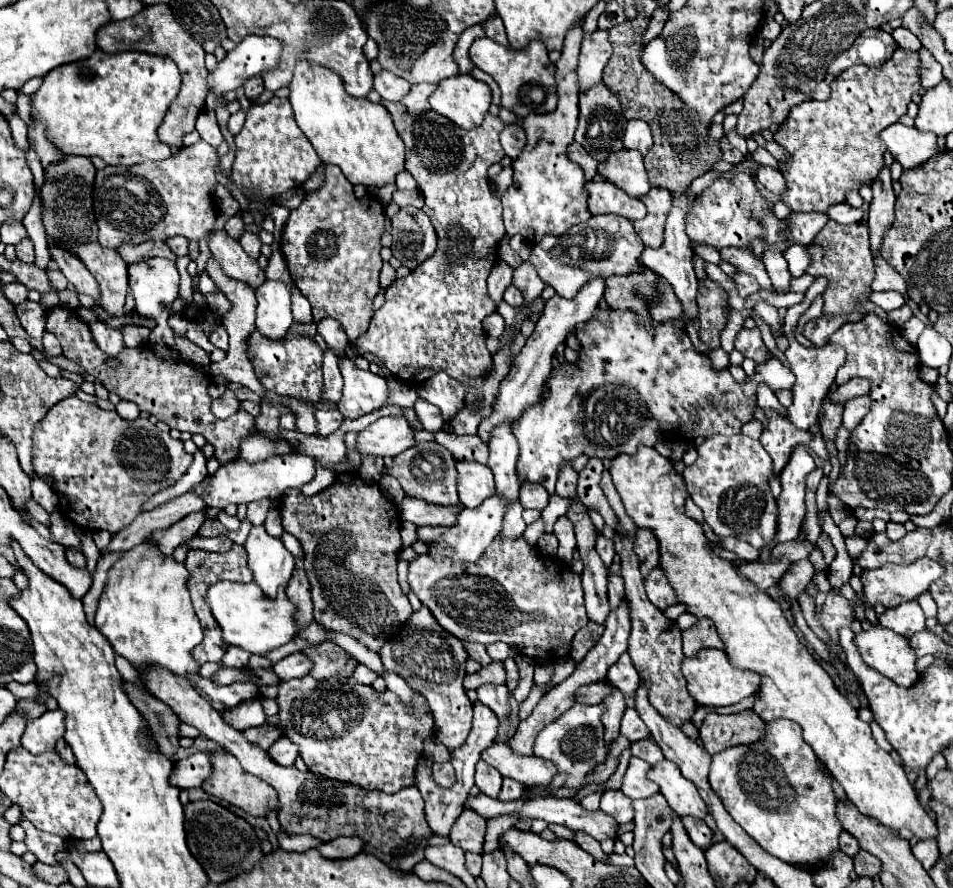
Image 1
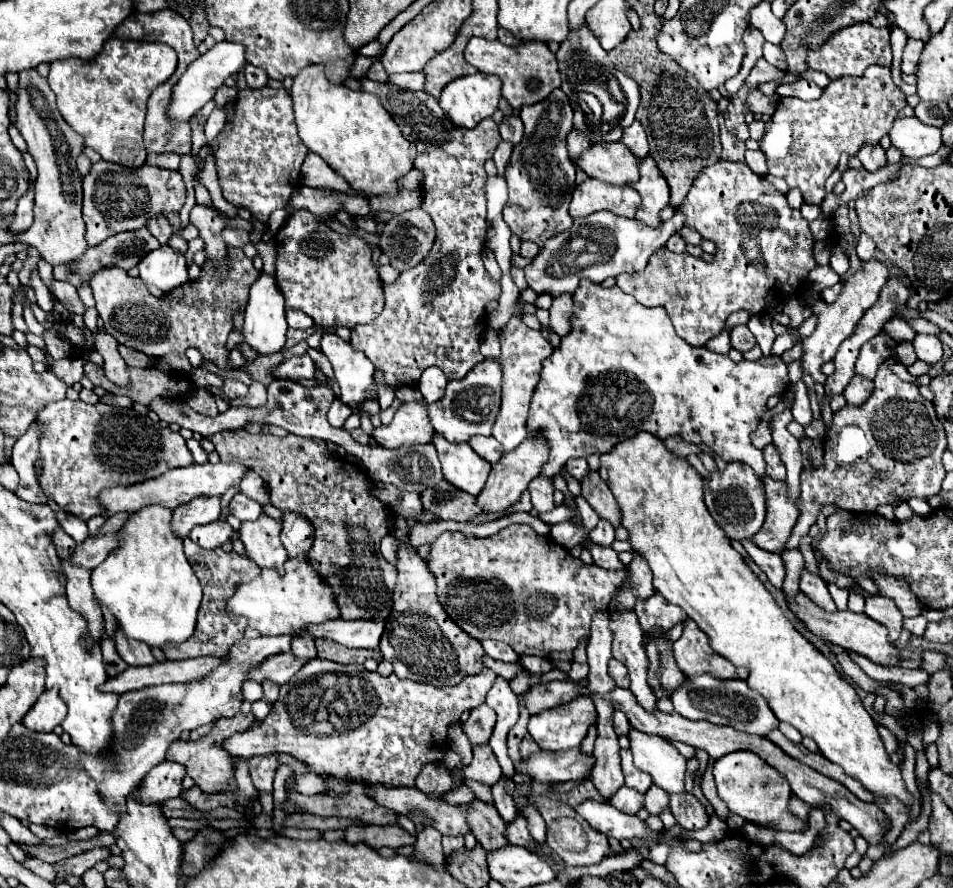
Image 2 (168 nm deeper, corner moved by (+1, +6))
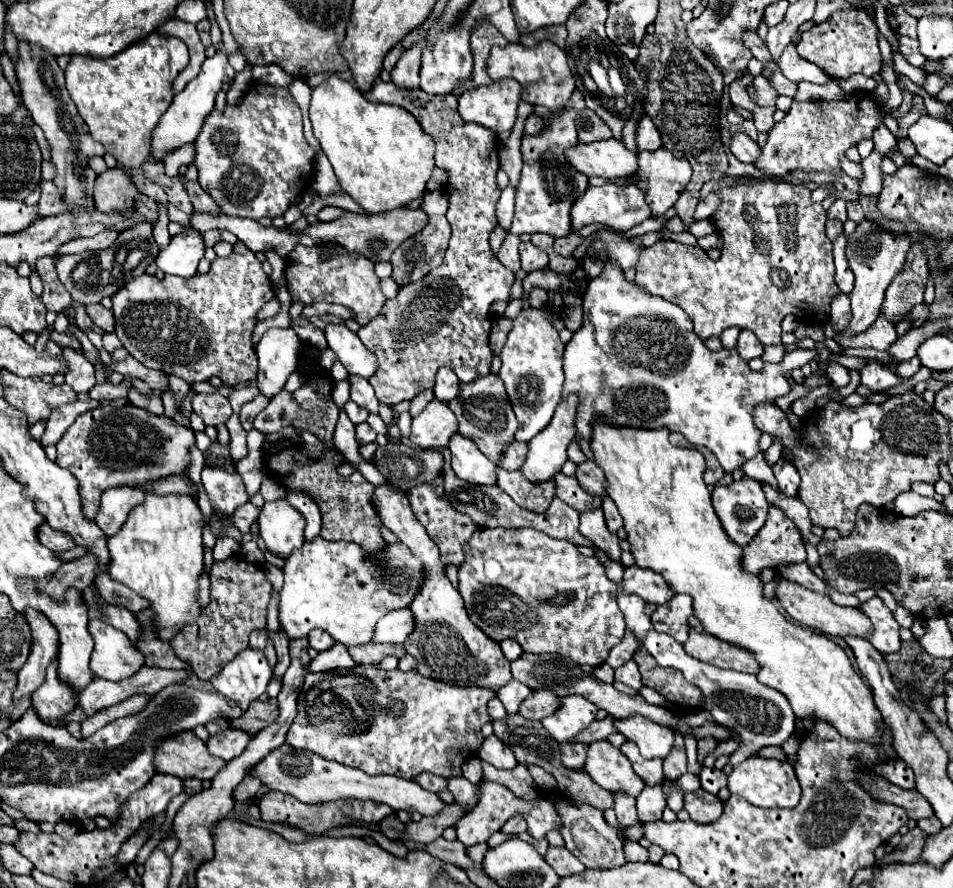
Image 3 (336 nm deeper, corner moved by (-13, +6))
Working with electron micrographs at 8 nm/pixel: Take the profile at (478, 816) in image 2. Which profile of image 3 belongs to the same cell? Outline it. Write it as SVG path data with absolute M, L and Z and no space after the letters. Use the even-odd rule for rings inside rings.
M450 777L448 791L454 795L454 801L464 809L472 809L476 805L476 785L472 785L464 777Z

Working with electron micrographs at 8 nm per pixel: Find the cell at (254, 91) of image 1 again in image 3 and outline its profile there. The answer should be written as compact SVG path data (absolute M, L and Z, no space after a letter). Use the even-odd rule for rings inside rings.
M278 65L254 67L252 73L254 73L254 79L268 83L268 85L276 85L276 87L288 87L294 81L294 77L288 75L286 71L282 71L282 67L278 67Z

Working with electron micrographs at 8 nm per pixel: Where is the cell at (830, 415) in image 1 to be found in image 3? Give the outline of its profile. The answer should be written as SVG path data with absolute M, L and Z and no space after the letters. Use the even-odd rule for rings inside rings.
M914 243L908 251L902 271L892 279L886 301L882 305L888 321L908 313L914 305L924 301L924 287L928 281L928 255L920 243Z

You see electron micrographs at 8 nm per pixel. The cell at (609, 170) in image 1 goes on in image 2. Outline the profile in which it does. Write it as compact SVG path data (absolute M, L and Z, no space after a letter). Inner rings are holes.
M594 143L576 163L590 177L610 185L634 185L640 179L638 157L622 143Z

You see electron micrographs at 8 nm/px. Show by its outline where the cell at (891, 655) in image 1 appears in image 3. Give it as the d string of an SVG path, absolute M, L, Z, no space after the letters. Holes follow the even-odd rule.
M778 575L778 585L776 585L776 591L774 591L774 597L780 601L780 605L784 607L784 611L788 611L788 615L806 625L806 627L812 627L812 629L818 629L822 633L828 633L828 635L856 635L856 637L866 637L868 631L872 629L872 623L868 623L868 619L864 619L864 615L860 615L858 609L854 607L840 607L836 603L832 603L830 597L826 595L820 595L820 593L814 593L794 581L788 581L784 579L782 575Z

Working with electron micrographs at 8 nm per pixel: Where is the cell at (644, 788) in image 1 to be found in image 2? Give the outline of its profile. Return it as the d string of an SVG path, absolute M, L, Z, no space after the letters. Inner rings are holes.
M622 749L620 751L622 757L622 771L624 771L624 779L626 779L626 787L632 787L640 793L646 793L652 785L650 775L646 775L644 771L638 771L632 763L632 751L630 749Z

